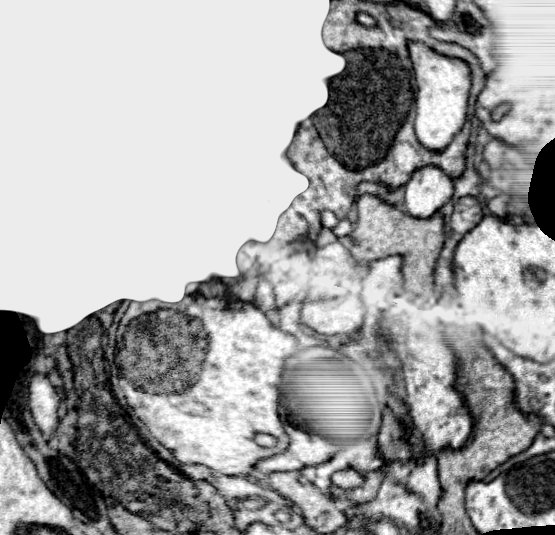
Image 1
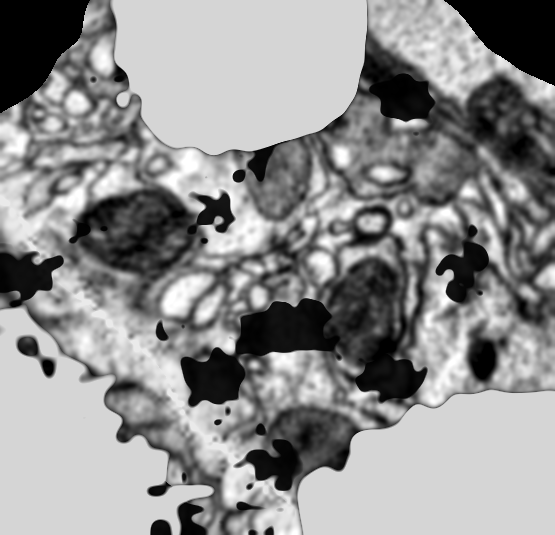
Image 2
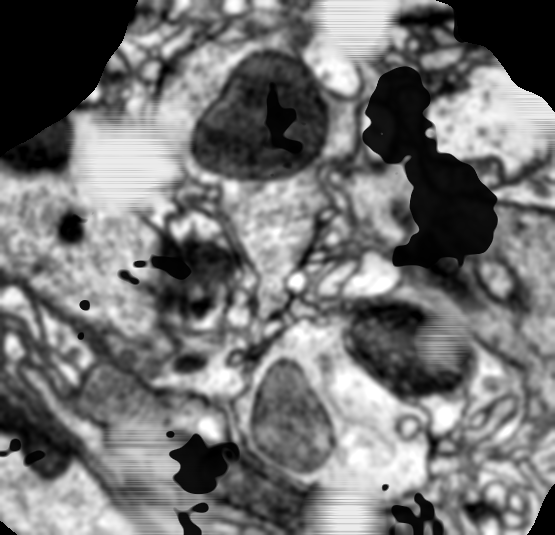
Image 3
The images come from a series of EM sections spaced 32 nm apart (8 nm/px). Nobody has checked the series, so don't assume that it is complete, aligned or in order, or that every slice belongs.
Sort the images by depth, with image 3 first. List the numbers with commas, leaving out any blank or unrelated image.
3, 2, 1

